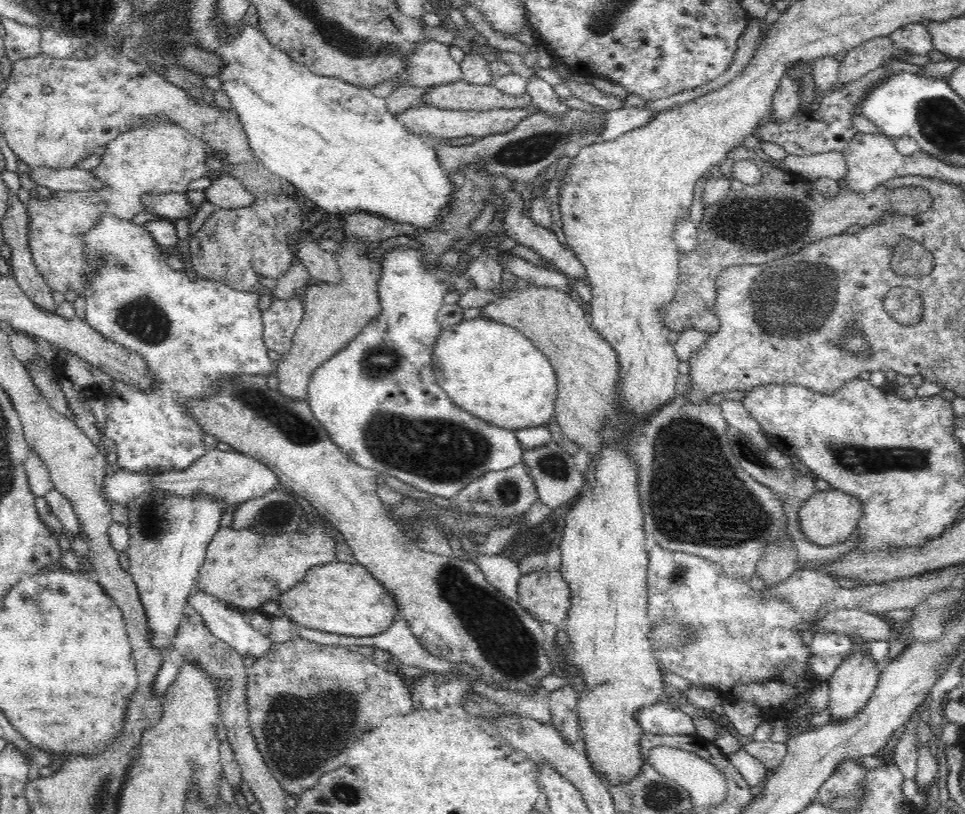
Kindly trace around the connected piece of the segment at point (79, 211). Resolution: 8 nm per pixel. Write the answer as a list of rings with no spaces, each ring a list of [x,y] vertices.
[[[155,116],[142,118],[138,128],[130,128],[112,142],[106,144],[102,162],[91,173],[106,188],[98,192],[54,192],[52,198],[42,200],[38,194],[26,202],[28,224],[28,248],[38,272],[54,293],[66,294],[74,290],[82,296],[86,290],[86,276],[95,272],[87,264],[84,234],[92,230],[100,216],[111,214],[132,222],[138,214],[144,214],[145,195],[187,193],[193,180],[206,174],[206,158],[210,153],[208,144],[174,122],[159,122]]]

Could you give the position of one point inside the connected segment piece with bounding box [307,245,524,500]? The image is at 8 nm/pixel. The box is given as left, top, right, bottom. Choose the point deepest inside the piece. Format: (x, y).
(379, 400)

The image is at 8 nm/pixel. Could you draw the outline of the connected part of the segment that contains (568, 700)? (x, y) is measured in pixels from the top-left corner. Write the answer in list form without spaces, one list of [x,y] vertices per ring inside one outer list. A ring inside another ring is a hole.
[[[566,684],[561,689],[550,692],[549,696],[552,726],[557,728],[569,744],[577,746],[581,728],[576,711],[579,694],[574,689],[574,684]]]

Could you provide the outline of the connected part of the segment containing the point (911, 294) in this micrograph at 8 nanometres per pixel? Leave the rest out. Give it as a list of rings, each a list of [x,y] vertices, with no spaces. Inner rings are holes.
[[[910,287],[892,288],[884,298],[884,309],[900,324],[910,327],[922,318],[922,297]]]

